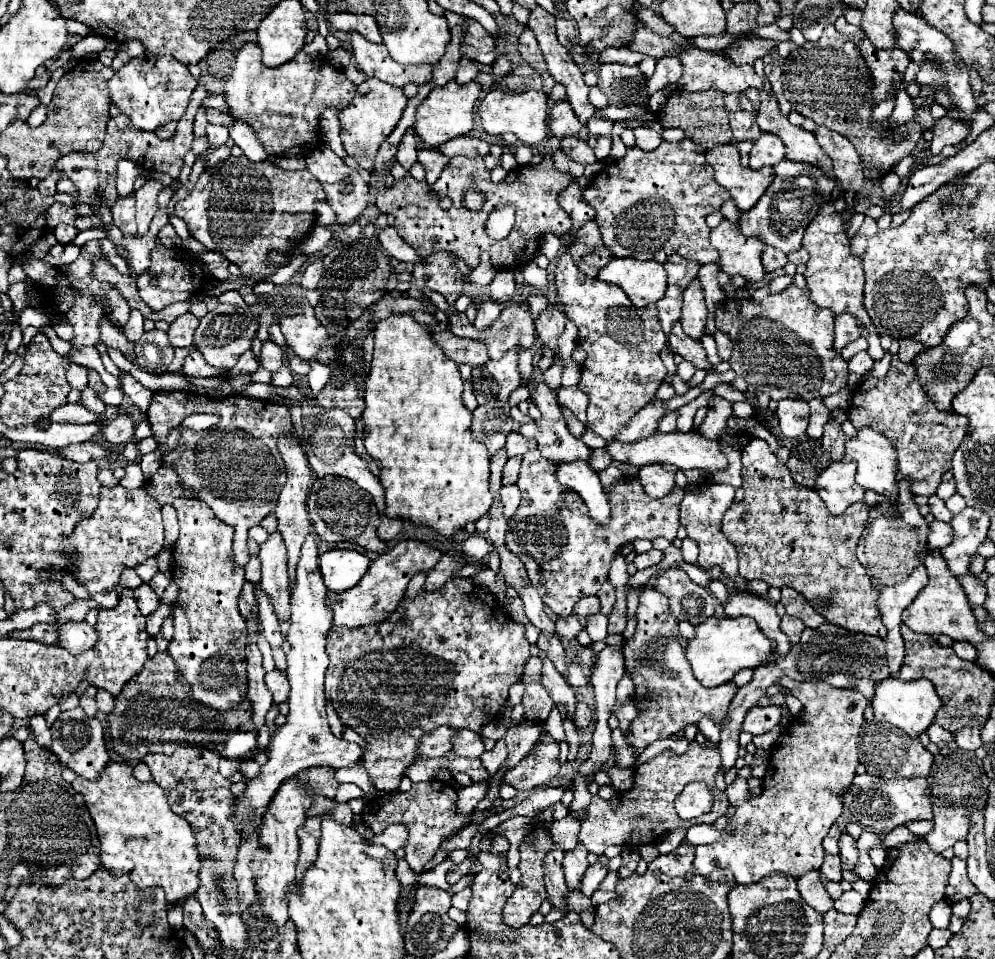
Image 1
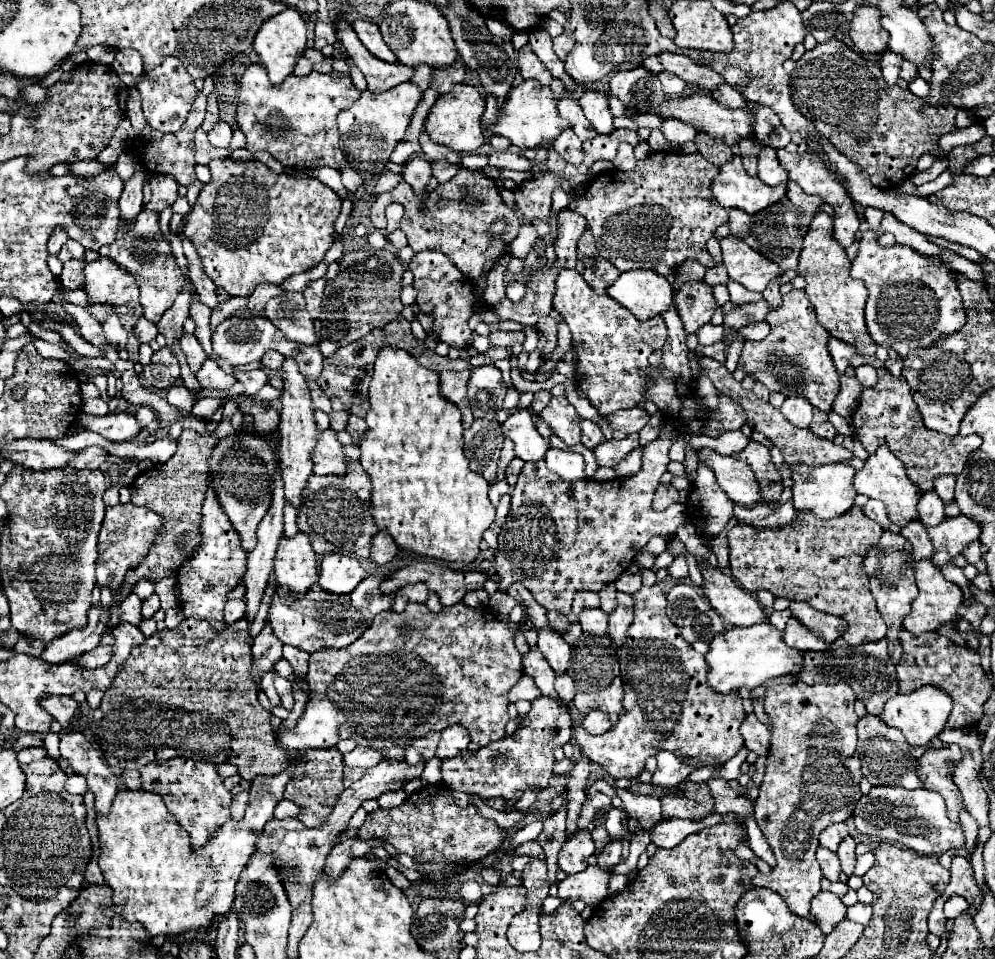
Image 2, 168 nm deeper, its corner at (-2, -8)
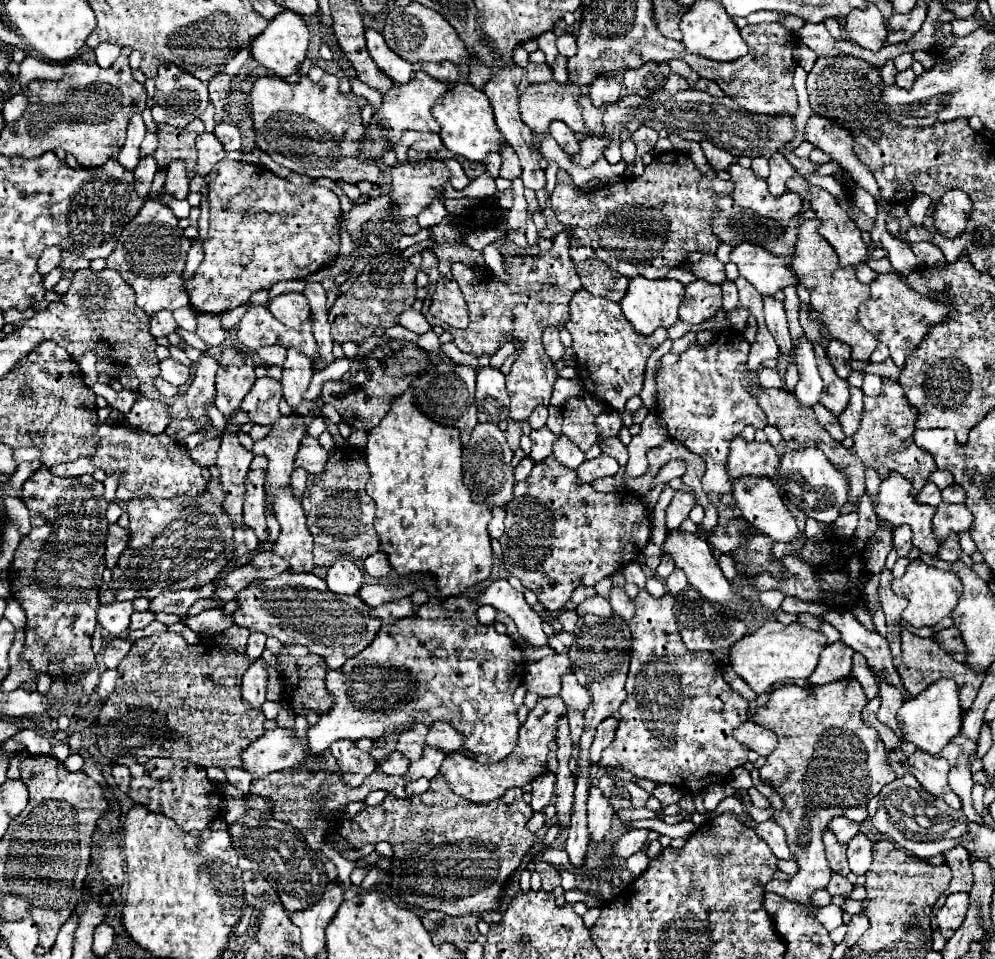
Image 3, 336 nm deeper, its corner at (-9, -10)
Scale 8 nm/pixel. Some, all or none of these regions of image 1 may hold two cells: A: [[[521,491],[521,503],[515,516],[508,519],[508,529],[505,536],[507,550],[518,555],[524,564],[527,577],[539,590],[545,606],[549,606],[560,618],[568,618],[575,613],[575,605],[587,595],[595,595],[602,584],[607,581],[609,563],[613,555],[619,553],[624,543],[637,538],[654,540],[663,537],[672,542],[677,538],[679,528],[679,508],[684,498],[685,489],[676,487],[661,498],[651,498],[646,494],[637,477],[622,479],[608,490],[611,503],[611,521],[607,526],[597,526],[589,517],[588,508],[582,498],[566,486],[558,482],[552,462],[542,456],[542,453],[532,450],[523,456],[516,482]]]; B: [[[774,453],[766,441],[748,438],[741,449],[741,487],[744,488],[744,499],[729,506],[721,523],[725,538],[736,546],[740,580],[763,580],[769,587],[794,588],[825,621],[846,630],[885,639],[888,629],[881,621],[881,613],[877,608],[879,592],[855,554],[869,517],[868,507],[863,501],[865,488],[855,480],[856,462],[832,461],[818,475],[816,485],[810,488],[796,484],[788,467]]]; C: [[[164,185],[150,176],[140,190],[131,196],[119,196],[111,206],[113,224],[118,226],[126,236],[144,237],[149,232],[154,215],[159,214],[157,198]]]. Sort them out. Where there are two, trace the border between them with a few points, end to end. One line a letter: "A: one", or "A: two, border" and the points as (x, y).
A: one
B: two, border (812, 487), (827, 509), (835, 515), (842, 513), (851, 504), (862, 501)
C: two, border (134, 193), (134, 218), (137, 234)

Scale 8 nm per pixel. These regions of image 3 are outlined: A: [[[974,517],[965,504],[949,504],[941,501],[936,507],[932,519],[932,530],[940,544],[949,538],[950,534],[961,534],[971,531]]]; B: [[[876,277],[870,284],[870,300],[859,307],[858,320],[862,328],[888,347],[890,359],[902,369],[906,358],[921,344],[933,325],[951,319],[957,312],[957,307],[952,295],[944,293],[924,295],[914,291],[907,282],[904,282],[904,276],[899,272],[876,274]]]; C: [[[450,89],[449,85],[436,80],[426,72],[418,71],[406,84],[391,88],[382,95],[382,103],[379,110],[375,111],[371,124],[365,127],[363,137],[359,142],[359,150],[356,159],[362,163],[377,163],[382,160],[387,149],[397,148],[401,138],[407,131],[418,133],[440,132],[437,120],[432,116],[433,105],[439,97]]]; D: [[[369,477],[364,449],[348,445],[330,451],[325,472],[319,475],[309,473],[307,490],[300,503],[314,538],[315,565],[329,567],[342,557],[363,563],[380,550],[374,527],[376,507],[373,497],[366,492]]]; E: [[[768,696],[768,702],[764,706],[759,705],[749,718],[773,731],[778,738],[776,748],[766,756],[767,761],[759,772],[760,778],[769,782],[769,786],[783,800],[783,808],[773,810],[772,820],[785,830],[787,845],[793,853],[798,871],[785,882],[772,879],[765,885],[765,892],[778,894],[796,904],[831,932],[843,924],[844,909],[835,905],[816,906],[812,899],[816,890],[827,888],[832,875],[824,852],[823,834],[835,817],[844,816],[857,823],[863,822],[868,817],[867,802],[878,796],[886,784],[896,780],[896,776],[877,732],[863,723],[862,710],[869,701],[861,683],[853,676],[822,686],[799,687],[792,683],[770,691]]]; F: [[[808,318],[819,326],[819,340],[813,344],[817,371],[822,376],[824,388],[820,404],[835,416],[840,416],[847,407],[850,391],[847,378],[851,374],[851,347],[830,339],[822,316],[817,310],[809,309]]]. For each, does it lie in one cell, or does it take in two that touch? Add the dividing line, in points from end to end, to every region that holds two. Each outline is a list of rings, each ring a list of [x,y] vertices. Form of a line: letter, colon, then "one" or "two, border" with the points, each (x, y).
A: one
B: one
C: one
D: one
E: one
F: two, border (829, 338), (825, 345), (825, 354), (829, 358), (833, 370), (841, 378), (846, 379)

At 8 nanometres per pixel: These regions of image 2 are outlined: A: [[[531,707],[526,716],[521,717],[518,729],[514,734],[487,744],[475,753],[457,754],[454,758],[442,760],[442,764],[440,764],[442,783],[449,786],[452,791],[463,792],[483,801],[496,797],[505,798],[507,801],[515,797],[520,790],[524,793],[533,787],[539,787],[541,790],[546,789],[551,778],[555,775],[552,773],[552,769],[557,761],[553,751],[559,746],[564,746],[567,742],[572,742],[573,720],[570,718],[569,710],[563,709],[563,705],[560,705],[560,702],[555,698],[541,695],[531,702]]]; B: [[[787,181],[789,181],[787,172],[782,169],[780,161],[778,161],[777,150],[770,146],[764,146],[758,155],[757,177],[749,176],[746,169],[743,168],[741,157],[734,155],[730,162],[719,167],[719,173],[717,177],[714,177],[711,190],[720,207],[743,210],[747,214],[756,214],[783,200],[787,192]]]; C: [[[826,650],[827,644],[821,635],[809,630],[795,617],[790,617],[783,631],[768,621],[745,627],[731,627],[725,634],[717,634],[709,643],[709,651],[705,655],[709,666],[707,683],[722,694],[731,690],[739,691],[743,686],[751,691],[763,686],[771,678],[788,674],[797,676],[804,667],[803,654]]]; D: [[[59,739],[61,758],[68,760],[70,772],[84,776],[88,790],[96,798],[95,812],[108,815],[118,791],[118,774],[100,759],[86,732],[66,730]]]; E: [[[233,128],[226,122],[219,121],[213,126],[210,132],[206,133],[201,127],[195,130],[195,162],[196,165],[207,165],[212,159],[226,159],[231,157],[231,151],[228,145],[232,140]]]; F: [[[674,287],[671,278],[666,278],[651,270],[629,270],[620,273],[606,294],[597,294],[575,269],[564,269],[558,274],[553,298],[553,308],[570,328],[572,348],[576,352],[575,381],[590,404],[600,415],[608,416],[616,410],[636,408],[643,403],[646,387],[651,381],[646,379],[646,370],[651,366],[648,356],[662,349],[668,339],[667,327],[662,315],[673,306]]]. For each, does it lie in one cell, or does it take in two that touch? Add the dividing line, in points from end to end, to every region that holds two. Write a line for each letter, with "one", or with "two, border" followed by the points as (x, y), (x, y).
A: one
B: two, border (757, 177), (767, 185), (773, 186), (782, 182), (786, 183)
C: two, border (783, 631), (783, 639), (789, 645), (797, 647), (804, 653)
D: one
E: two, border (207, 133), (206, 137), (212, 145), (227, 149)
F: two, border (606, 294), (627, 309), (638, 320), (646, 320), (658, 314), (660, 315)

